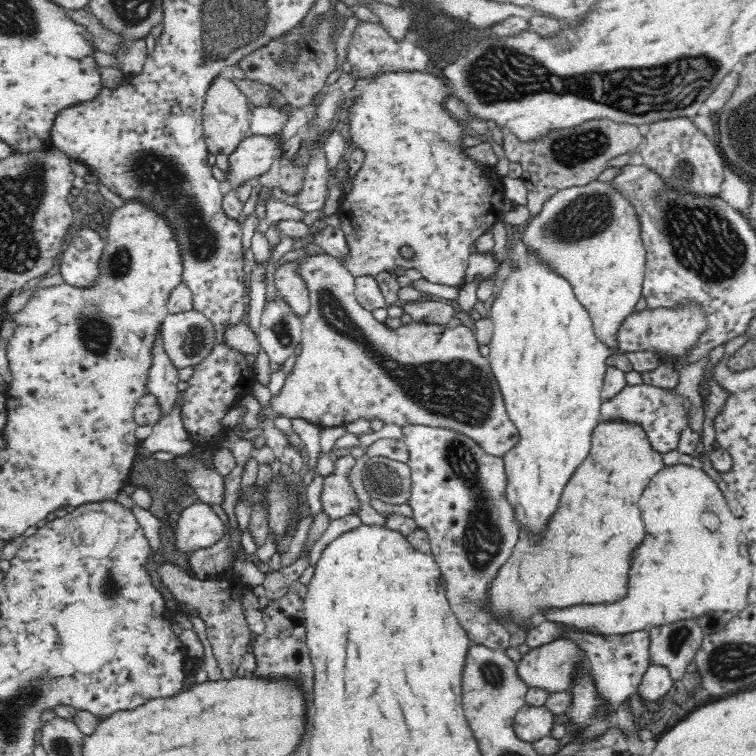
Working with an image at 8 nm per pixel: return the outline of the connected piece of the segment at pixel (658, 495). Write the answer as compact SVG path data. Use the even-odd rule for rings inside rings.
M664 466L644 490L638 508L642 510L648 542L640 548L632 566L628 598L610 607L582 607L557 613L552 621L585 627L600 635L629 634L676 620L695 620L708 610L746 608L751 575L746 536L713 478L694 466ZM704 514L718 520L716 532L704 528Z

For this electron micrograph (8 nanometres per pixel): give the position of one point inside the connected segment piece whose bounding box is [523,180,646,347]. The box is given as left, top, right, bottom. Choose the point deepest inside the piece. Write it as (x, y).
(593, 234)

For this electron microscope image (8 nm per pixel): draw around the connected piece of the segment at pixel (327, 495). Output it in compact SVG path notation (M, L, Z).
M352 455L344 456L340 458L335 464L334 474L326 476L324 478L324 487L322 492L322 506L325 507L325 511L334 518L340 518L346 514L358 514L358 499L350 486L346 474L356 464L357 460Z

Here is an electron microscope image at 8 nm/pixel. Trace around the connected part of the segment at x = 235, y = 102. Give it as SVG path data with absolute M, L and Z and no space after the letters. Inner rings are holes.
M222 75L209 84L203 104L203 134L205 142L212 154L224 152L232 154L242 140L251 136L248 97L237 87L234 79L226 79Z

